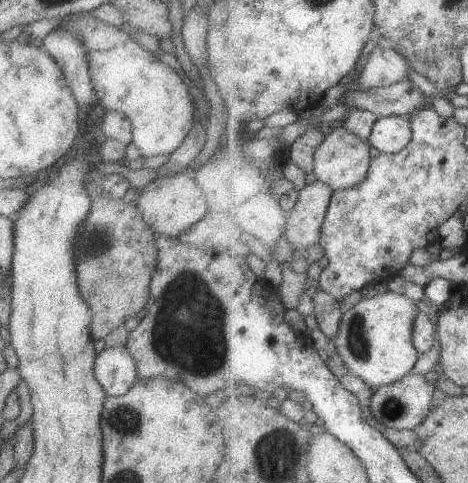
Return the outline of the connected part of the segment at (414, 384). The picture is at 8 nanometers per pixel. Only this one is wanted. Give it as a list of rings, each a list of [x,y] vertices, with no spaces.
[[[410,372],[396,383],[379,387],[374,391],[370,404],[371,414],[379,423],[392,430],[413,430],[428,417],[435,390],[435,383],[429,382],[421,374]]]

